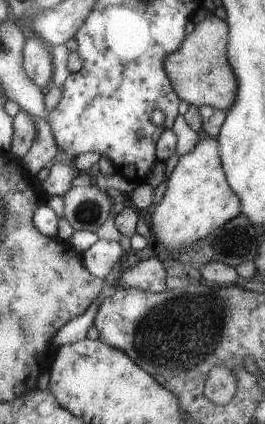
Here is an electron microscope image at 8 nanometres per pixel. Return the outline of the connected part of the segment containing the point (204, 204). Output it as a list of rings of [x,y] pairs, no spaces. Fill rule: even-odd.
[[[207,137],[200,139],[193,151],[180,157],[161,202],[154,206],[148,217],[154,236],[172,255],[172,251],[186,252],[216,228],[230,223],[241,213],[240,207],[239,197],[229,187],[223,171],[218,140]]]

